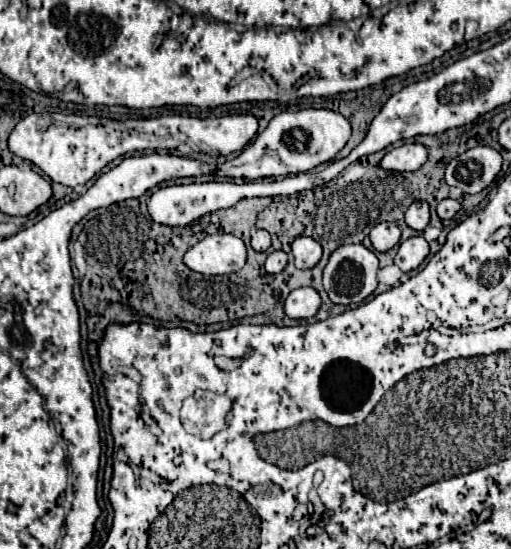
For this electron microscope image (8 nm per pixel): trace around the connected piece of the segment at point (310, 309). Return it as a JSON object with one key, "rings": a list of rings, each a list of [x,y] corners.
{"rings":[[[297,288],[285,300],[285,314],[289,318],[313,318],[321,306],[321,298],[313,288]]]}

